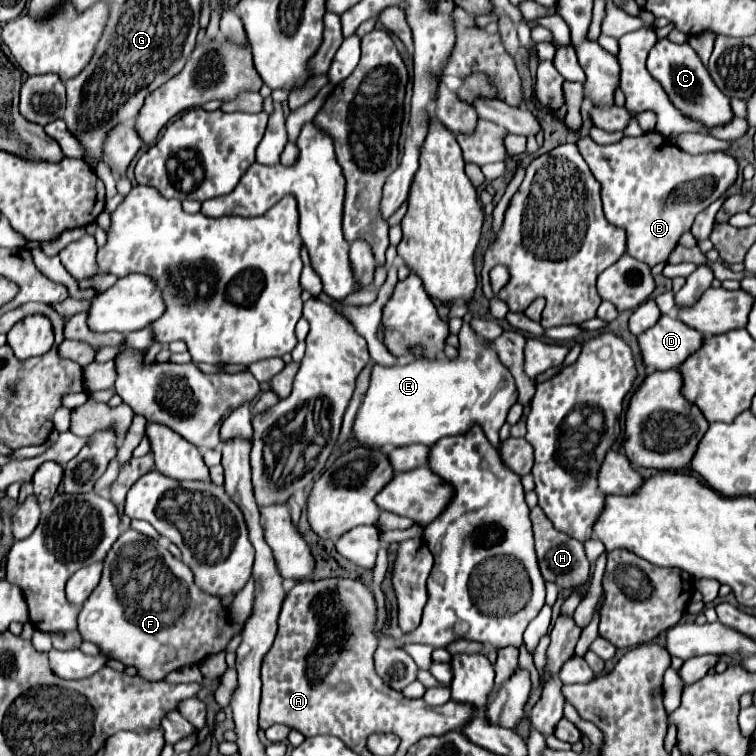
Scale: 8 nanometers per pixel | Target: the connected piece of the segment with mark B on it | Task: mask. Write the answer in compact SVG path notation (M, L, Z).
M656 130L638 138L624 136L612 146L598 146L590 136L578 134L576 146L602 186L606 218L626 230L626 252L650 268L668 262L670 252L680 236L692 228L694 218L724 194L738 176L738 164L730 154L710 152L692 156L666 142Z

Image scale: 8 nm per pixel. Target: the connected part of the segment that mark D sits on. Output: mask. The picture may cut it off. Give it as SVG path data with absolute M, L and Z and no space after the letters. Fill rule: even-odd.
M662 316L656 326L638 336L638 342L647 373L651 374L656 370L678 368L692 352L700 350L704 336L678 318Z

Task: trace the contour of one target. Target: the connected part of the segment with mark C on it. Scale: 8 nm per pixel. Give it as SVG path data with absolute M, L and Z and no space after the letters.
M662 38L654 44L648 54L648 72L662 84L672 104L690 118L704 122L706 126L718 126L732 120L732 108L726 94L722 94L714 80L710 78L706 66L700 62L698 54L688 44L674 44L668 38Z

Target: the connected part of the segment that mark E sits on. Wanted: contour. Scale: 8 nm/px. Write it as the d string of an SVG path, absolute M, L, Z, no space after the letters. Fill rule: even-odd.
M462 324L456 358L416 358L394 368L374 364L364 404L360 404L354 422L354 434L366 446L432 446L444 436L464 434L478 424L486 438L498 446L498 432L516 400L514 376L500 364L496 352L486 348L468 324Z

